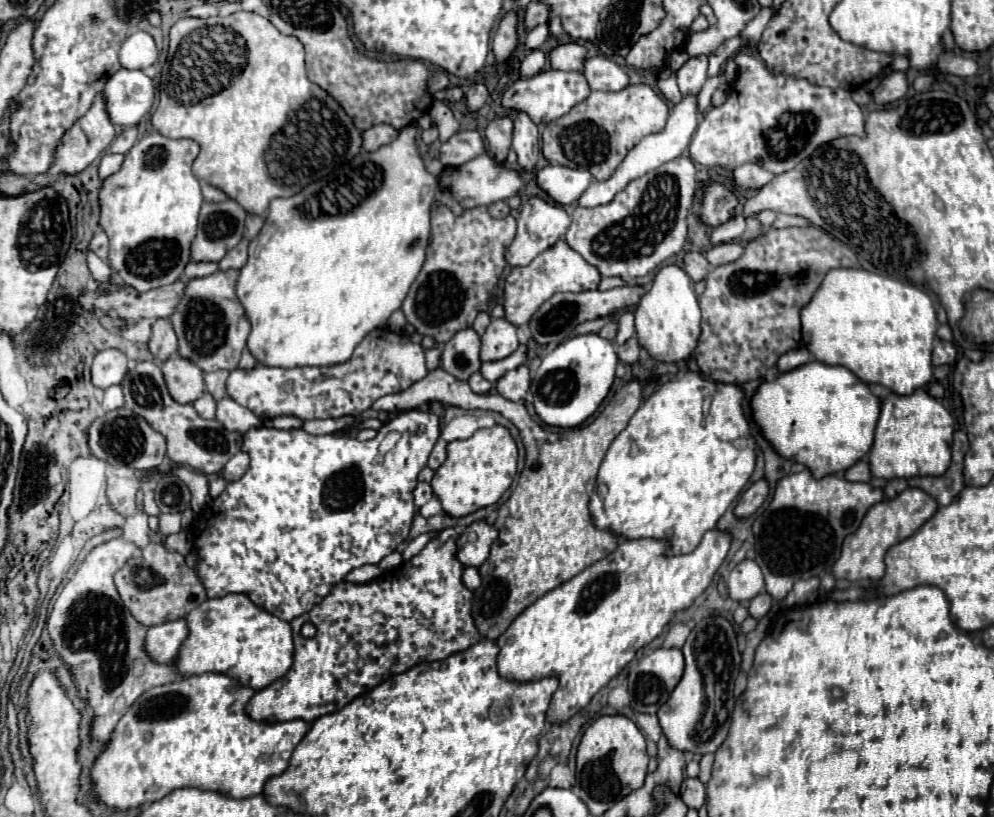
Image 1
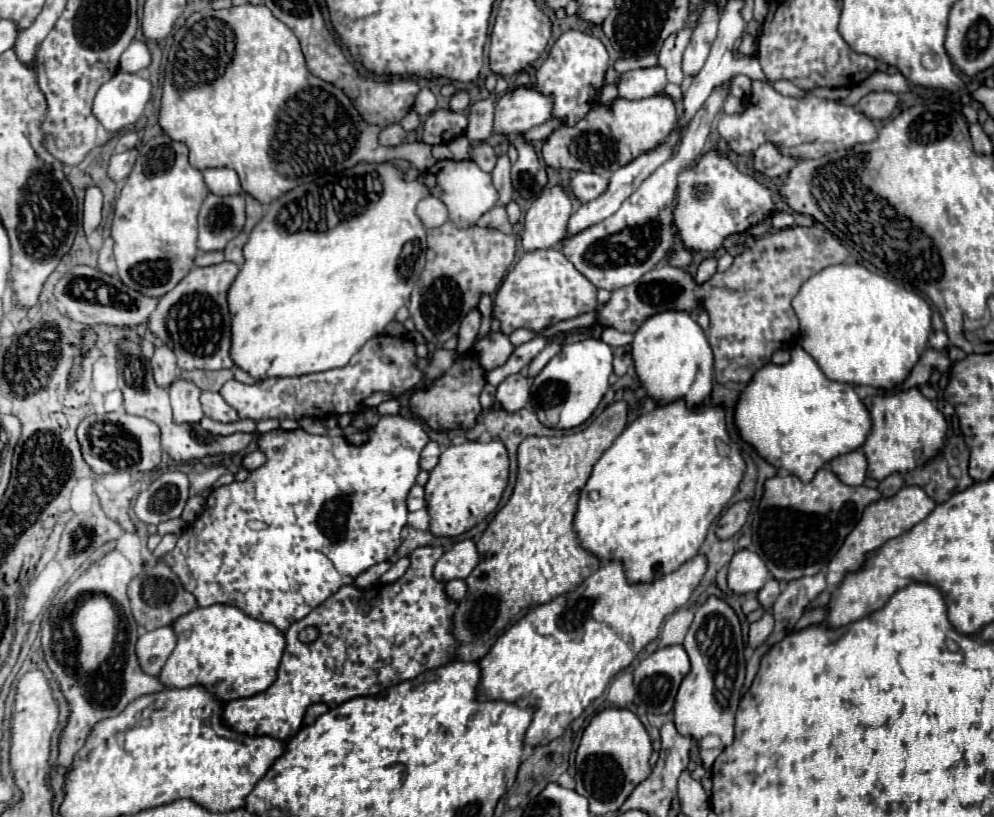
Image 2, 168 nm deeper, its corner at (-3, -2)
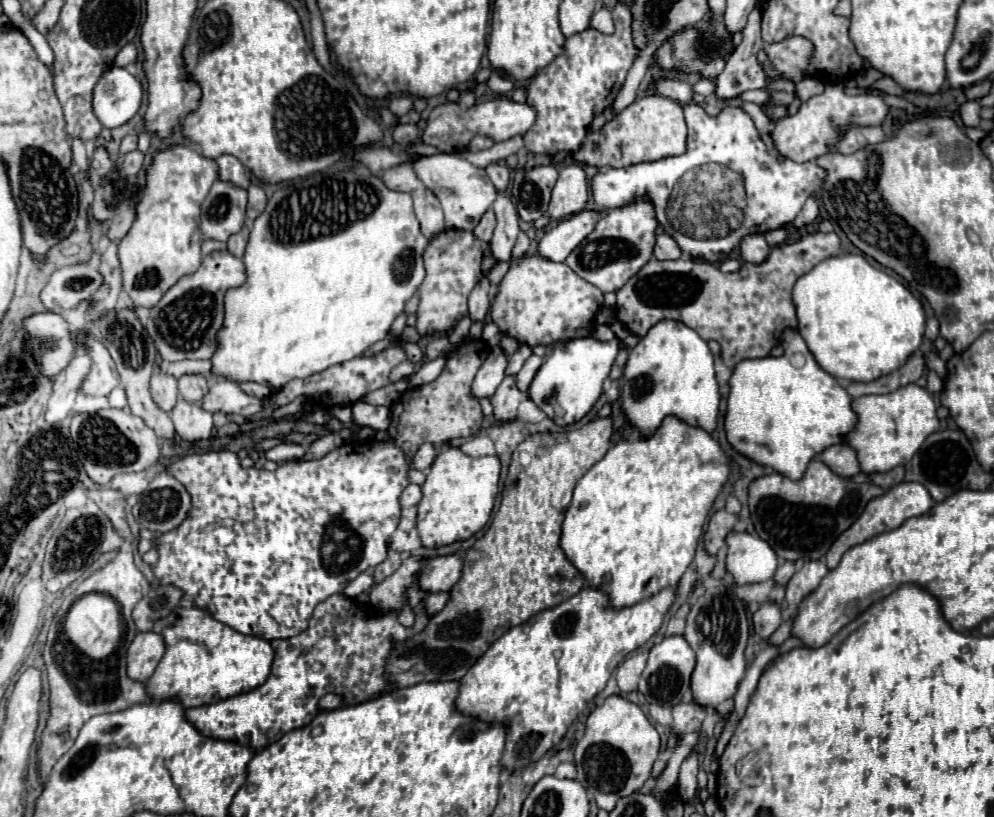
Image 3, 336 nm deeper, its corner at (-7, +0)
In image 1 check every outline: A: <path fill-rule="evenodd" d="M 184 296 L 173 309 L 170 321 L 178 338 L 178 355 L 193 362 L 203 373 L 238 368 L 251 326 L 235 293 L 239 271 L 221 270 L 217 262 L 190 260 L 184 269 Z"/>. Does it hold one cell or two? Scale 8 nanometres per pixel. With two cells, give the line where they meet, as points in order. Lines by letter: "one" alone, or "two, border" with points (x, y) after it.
A: two, border (219, 269), (207, 275), (185, 279)

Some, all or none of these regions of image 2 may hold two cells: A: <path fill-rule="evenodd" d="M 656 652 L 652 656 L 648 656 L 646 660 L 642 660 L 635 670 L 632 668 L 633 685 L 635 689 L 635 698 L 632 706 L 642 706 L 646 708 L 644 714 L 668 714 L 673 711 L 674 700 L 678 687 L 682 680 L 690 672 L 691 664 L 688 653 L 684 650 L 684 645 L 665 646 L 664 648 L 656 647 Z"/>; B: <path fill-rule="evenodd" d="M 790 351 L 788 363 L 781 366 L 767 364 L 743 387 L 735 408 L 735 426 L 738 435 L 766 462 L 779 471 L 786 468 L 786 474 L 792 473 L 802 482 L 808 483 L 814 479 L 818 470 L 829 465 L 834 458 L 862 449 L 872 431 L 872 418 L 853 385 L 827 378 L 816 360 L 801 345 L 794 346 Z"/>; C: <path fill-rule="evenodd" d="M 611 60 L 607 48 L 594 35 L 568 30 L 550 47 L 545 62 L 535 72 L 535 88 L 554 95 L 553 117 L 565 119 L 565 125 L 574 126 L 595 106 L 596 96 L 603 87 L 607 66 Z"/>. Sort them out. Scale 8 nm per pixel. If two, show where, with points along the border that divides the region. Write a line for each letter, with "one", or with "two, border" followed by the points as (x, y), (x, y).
A: one
B: one
C: one

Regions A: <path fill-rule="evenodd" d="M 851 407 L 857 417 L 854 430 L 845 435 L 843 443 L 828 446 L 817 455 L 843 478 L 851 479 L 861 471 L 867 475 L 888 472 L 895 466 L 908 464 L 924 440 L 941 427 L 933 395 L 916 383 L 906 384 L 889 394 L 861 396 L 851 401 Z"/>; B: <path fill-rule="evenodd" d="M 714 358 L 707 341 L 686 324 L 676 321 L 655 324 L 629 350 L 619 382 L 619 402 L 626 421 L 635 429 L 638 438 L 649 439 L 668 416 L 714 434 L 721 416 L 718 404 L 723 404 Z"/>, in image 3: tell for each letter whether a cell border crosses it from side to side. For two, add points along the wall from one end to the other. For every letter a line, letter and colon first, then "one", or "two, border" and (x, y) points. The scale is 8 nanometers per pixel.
A: two, border (843, 443), (847, 443), (855, 452), (860, 471)
B: one

